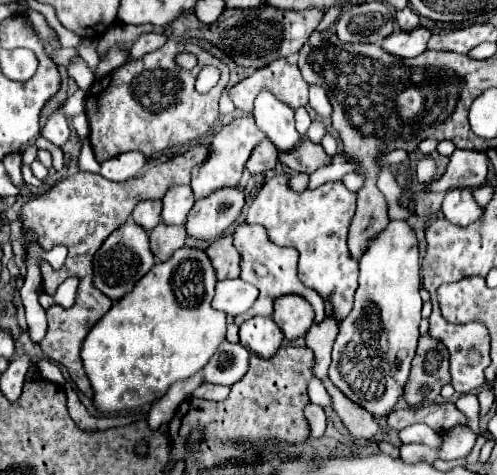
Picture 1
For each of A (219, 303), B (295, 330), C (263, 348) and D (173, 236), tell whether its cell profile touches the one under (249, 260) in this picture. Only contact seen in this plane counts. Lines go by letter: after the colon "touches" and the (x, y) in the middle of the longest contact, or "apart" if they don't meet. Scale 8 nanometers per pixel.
A: touches (256, 297)
B: touches (297, 295)
C: touches (254, 317)
D: apart

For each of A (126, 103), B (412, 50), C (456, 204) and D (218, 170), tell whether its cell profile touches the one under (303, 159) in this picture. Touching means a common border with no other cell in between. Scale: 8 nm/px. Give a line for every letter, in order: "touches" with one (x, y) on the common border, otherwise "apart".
A: apart
B: apart
C: apart
D: apart

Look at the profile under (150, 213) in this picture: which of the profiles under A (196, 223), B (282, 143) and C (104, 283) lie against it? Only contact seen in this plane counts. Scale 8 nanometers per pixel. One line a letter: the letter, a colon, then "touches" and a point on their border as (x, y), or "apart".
A: apart
B: apart
C: touches (139, 225)

